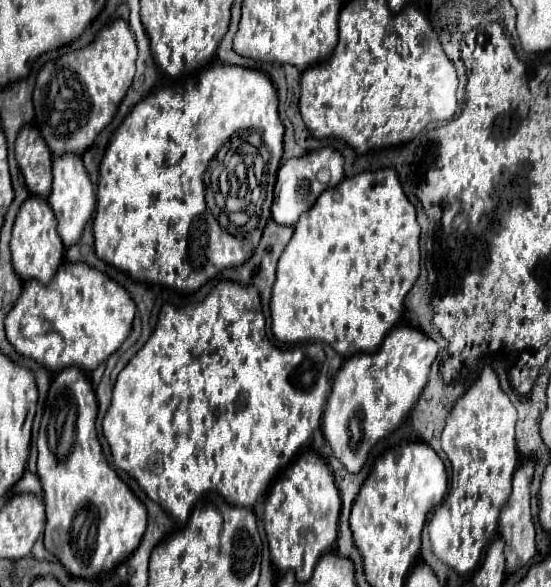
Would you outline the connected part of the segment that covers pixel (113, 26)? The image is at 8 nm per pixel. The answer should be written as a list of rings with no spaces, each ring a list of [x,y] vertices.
[[[124,19],[106,25],[96,39],[60,59],[48,61],[34,87],[36,125],[54,155],[84,153],[96,135],[112,121],[116,107],[124,99],[134,79],[136,39]]]

